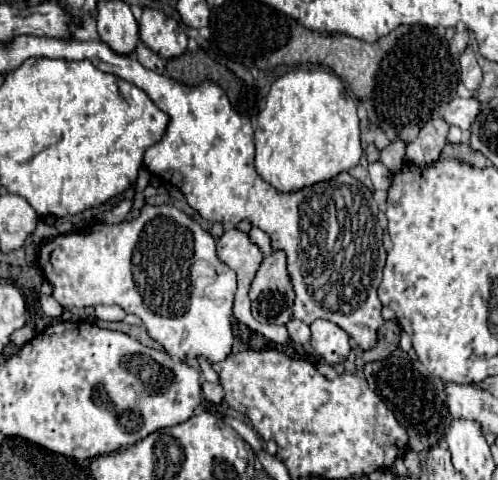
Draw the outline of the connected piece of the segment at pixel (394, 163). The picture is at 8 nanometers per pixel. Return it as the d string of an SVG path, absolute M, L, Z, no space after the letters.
M395 139L385 149L381 149L381 163L391 171L399 169L403 165L403 159L405 159L405 143L401 139Z

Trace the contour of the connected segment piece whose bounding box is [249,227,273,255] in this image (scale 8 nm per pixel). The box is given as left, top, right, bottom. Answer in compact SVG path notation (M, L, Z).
M253 227L251 231L249 231L249 237L261 247L261 251L265 253L265 255L269 255L273 249L271 249L271 237L267 237L267 233L263 233L259 227Z

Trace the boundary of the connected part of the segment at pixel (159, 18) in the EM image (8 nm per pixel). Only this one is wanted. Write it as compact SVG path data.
M143 7L139 19L139 37L149 49L157 51L165 59L187 51L187 35L183 29L173 17L159 9Z

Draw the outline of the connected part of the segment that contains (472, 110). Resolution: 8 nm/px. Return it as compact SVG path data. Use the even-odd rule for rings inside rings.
M455 97L443 111L443 119L449 125L457 125L461 131L469 131L475 117L481 113L481 103L475 97Z

